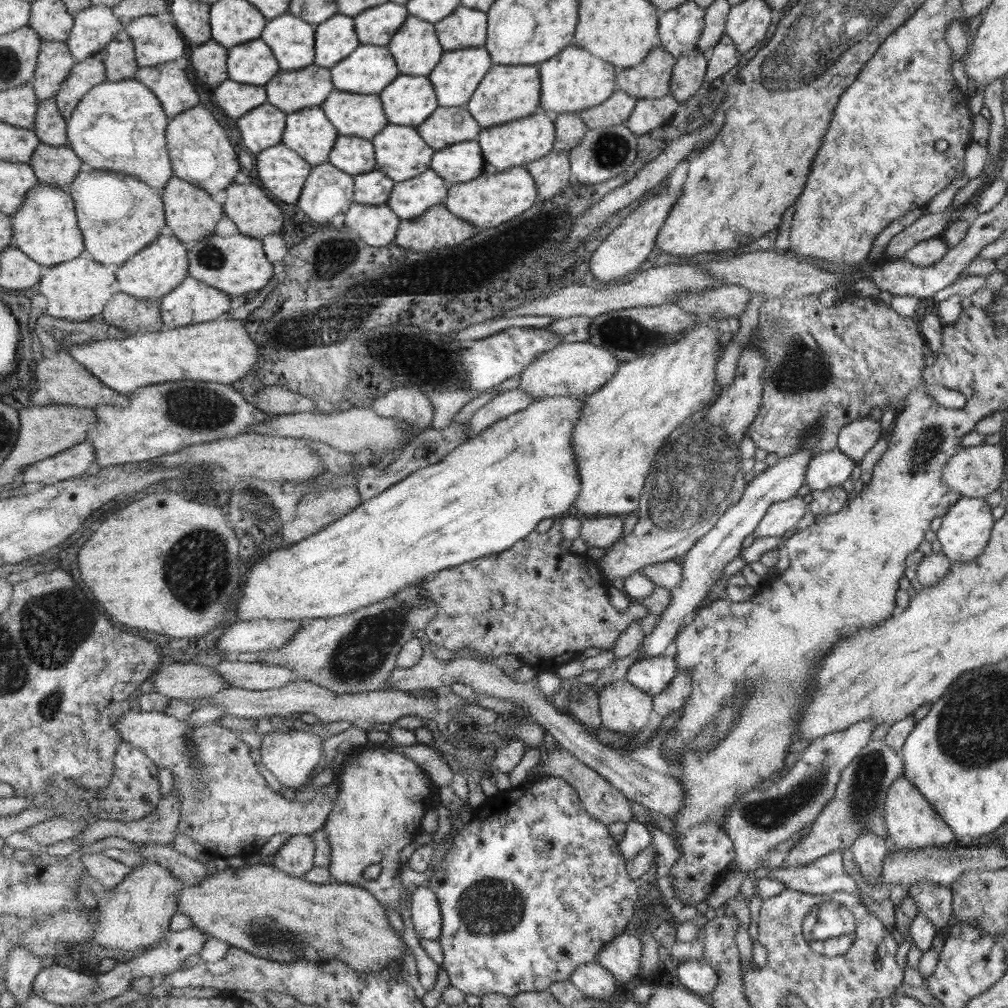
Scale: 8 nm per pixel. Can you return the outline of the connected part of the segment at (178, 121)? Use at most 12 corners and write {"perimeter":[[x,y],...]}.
{"perimeter":[[212,110],[171,119],[175,174],[215,195],[242,171]]}

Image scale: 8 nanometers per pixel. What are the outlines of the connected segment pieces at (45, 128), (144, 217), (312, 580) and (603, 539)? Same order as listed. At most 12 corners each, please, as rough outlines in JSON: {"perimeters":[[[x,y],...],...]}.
{"perimeters":[[[56,98],[39,103],[35,129],[43,143],[69,144],[69,120]],[[85,164],[69,191],[91,257],[122,266],[168,231],[163,194]],[[587,397],[466,441],[251,568],[244,621],[344,616],[583,494]],[[617,515],[581,518],[588,547],[606,550],[624,534]]]}

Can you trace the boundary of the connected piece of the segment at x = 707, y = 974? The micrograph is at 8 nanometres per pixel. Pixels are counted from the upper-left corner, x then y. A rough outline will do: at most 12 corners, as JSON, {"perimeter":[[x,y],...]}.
{"perimeter":[[692,960],[679,966],[679,980],[696,995],[715,992],[718,974]]}

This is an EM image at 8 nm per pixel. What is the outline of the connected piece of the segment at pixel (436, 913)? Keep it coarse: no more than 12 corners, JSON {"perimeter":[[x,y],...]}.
{"perimeter":[[417,887],[419,937],[440,942],[443,907],[432,887]]}

